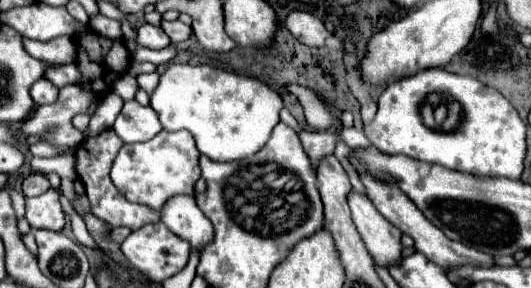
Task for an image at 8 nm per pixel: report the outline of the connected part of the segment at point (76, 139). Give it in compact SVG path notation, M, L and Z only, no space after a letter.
M74 85L62 87L60 93L58 93L58 99L56 99L52 105L40 105L40 107L36 107L36 109L32 111L32 115L30 115L26 121L22 121L20 131L22 131L24 135L28 135L28 137L30 137L30 135L38 135L38 137L42 137L46 143L50 143L50 145L54 145L54 147L78 145L78 143L82 141L82 133L76 131L76 129L72 129L72 123L70 123L70 121L72 121L72 117L78 115L78 113L92 115L92 113L96 111L98 103L100 103L98 97L86 93L86 91L80 89L80 87L74 87Z

